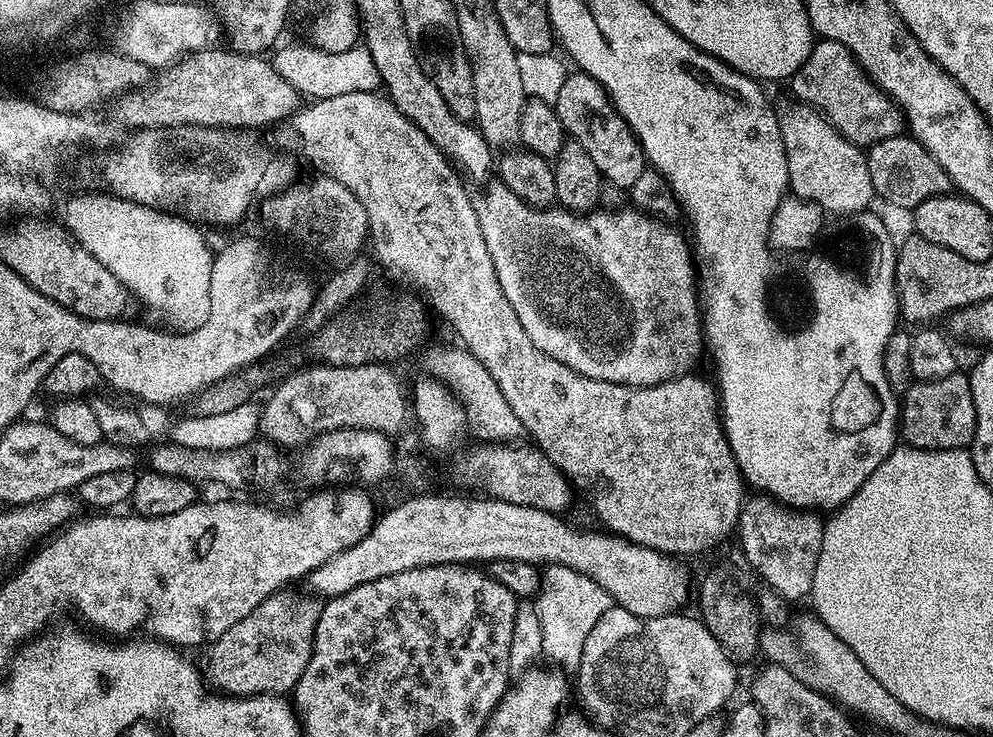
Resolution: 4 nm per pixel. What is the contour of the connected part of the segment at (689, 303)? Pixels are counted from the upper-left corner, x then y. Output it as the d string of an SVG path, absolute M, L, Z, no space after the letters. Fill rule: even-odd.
M639 210L616 213L600 211L588 214L588 224L580 224L580 220L568 220L568 224L572 224L572 244L576 244L580 252L592 252L592 256L600 256L604 272L616 280L616 288L620 288L624 296L604 296L604 300L596 300L596 316L592 316L592 324L584 324L584 332L580 332L580 328L564 332L560 324L552 324L552 316L544 316L544 308L552 308L552 304L544 304L544 300L524 300L524 296L512 296L512 300L516 300L514 308L520 308L519 316L524 316L522 324L528 324L526 334L536 336L534 346L550 354L550 358L570 366L570 370L579 376L602 382L649 388L652 384L671 380L673 376L691 373L706 345L702 327L702 300L698 295L698 268L694 263L689 237L671 228L663 219L653 218Z

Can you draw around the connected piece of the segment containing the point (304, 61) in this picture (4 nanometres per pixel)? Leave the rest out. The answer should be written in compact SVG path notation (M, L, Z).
M310 44L286 46L275 55L273 53L270 59L274 70L277 70L290 86L294 86L296 92L310 100L325 100L356 92L372 92L378 86L373 56L362 44L355 44L350 50L338 52L323 52Z

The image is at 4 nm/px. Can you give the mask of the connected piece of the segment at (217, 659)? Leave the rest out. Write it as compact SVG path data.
M284 595L268 596L254 610L250 610L250 614L242 618L242 622L234 622L234 626L230 626L230 630L226 630L222 638L212 641L207 649L209 652L206 680L217 693L229 692L232 695L229 697L247 698L250 696L279 696L291 693L295 689L296 683L302 678L302 670L306 670L306 662L310 662L321 605L315 599L304 601Z

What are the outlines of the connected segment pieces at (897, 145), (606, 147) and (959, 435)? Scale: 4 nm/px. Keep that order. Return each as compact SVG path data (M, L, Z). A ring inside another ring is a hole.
M901 134L871 145L866 152L872 191L881 201L892 200L899 206L916 209L926 198L953 191L952 179L938 166L931 154L911 136Z
M579 70L567 73L554 105L565 133L590 154L603 179L616 188L630 190L646 166L646 157L632 127L612 105L608 92L590 74Z
M958 370L954 374L946 374L946 378L916 380L911 384L902 396L898 432L903 443L910 448L967 449L976 433L974 398L967 375Z

